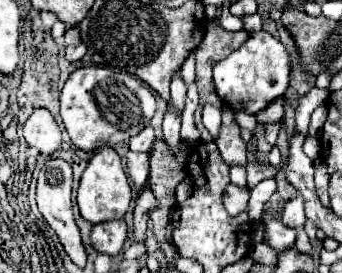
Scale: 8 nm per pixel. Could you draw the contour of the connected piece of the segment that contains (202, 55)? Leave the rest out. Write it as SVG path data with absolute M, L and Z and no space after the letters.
M208 23L204 39L198 45L198 49L194 51L194 55L196 55L196 85L198 85L198 95L200 95L200 105L198 105L198 111L196 111L196 127L200 131L202 143L212 141L210 133L202 125L202 107L206 103L216 105L216 107L224 107L220 103L216 91L214 91L212 67L218 59L224 59L226 55L230 55L230 51L234 51L234 47L240 47L246 41L246 35L248 35L246 31L230 33L222 27L214 27L212 23Z

